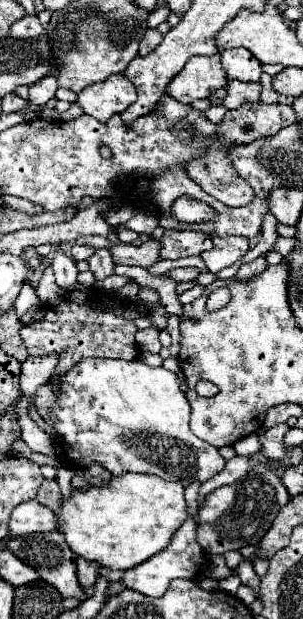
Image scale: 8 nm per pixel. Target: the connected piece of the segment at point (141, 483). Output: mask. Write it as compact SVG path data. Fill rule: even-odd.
M125 473L113 477L105 487L91 487L83 493L73 491L71 499L63 501L57 523L75 555L125 571L147 561L171 543L175 531L189 517L183 491L185 487L179 481L169 483L157 475Z

